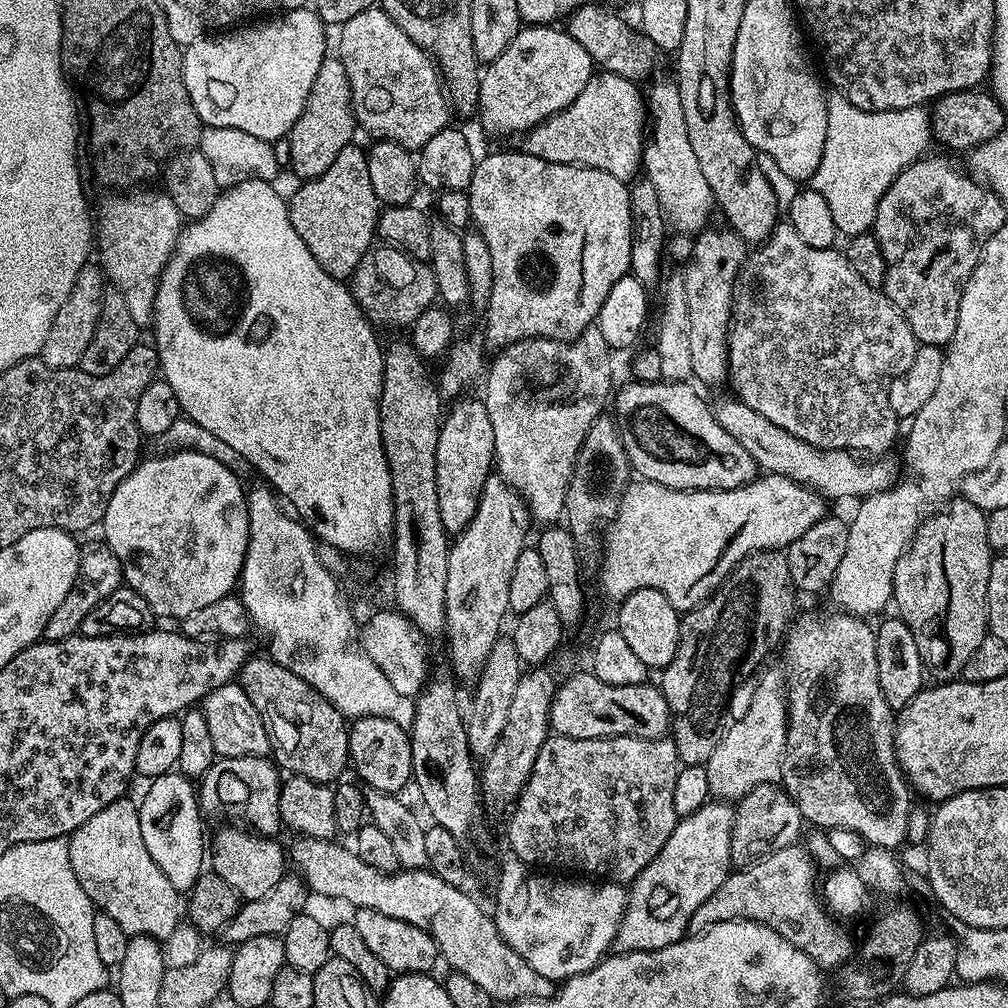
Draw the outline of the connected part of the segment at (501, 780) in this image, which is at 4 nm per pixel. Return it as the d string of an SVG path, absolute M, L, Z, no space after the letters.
M536 666L521 675L518 682L518 690L514 690L514 698L510 701L510 711L506 718L506 726L502 726L502 734L498 738L494 750L490 750L490 754L483 757L482 767L478 772L478 783L483 799L487 803L489 800L492 804L511 805L515 801L530 778L530 770L534 770L534 758L538 758L538 750L542 750L542 746L548 740L550 735L548 719L550 718L550 710L552 709L552 699L555 698L558 687L558 680L555 680L547 672L548 670L547 667Z

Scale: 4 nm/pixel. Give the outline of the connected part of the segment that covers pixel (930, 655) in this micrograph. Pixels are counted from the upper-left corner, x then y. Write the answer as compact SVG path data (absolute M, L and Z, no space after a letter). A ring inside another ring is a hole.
M956 498L951 501L943 510L936 513L935 516L929 516L916 532L911 545L901 560L896 561L894 566L894 578L892 579L892 599L894 608L897 608L899 619L910 626L914 634L914 642L918 642L918 650L924 659L925 669L929 673L936 675L935 679L940 682L947 682L957 679L963 673L966 662L974 655L974 650L982 643L982 638L988 635L988 619L986 618L986 582L990 582L990 562L994 555L994 549L991 542L988 541L988 517L978 506L974 506L968 500Z

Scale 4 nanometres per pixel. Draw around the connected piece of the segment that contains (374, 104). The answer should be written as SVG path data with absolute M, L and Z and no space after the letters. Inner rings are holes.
M373 6L362 10L358 14L354 14L354 18L350 18L345 24L339 25L340 32L340 52L338 51L338 59L342 62L342 66L346 66L346 76L350 78L350 90L352 91L352 110L356 114L356 123L361 129L364 128L376 140L389 140L398 146L409 150L418 150L422 146L426 146L426 142L430 142L430 138L434 138L434 134L438 134L438 130L449 127L450 105L446 95L446 85L442 79L442 73L435 60L424 52L411 40L406 38L406 30L402 30L402 26L395 24L392 19L384 13L383 8Z

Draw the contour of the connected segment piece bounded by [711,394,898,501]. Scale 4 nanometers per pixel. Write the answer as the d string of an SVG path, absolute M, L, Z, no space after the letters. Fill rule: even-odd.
M727 394L717 404L711 405L714 418L730 438L736 439L746 449L746 454L754 458L757 469L774 476L785 476L796 484L813 488L829 501L840 500L843 496L856 496L863 498L885 492L891 488L898 479L898 464L892 458L872 458L863 464L863 459L857 458L853 453L833 448L815 448L802 438L794 438L786 430L774 426L770 418L762 418L750 406L743 404L738 398Z

